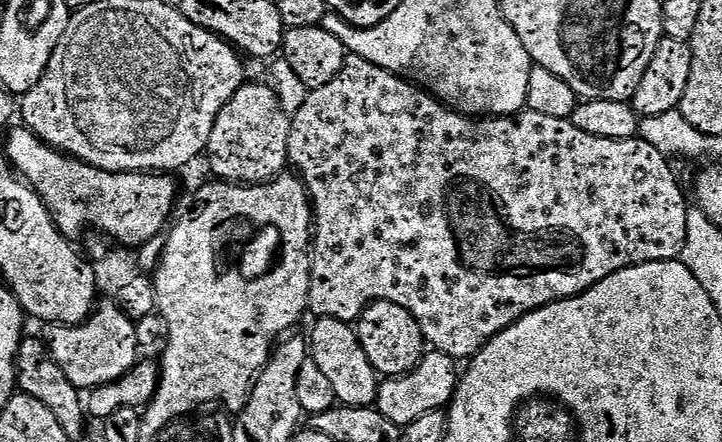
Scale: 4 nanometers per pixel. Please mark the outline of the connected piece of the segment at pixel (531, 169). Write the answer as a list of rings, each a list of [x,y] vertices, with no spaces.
[[[353,55],[345,59],[344,69],[333,80],[326,82],[326,86],[311,89],[307,95],[300,109],[290,116],[288,164],[297,168],[293,169],[308,189],[308,199],[312,205],[314,235],[310,241],[308,308],[313,312],[313,317],[329,316],[335,320],[355,322],[377,300],[394,302],[414,317],[425,341],[435,351],[457,362],[464,362],[528,313],[555,304],[558,300],[578,296],[623,268],[631,268],[633,264],[675,260],[684,249],[690,210],[684,206],[684,192],[668,165],[671,164],[669,157],[650,146],[650,142],[639,138],[594,138],[594,134],[578,130],[571,119],[546,118],[546,114],[527,110],[514,116],[473,118],[445,106],[405,77],[395,76]]]

